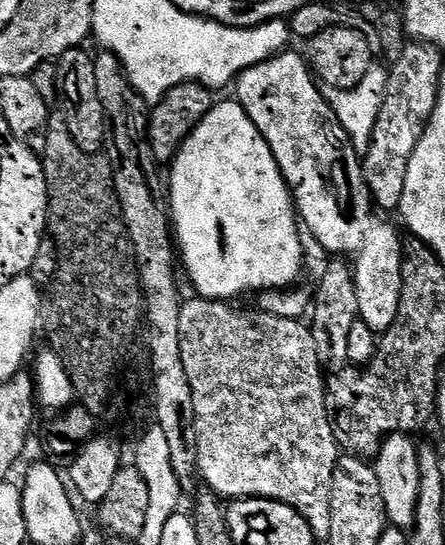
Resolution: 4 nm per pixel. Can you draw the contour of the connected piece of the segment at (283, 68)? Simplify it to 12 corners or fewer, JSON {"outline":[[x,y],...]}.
{"outline":[[305,54],[243,71],[301,222],[398,320],[406,256]]}

